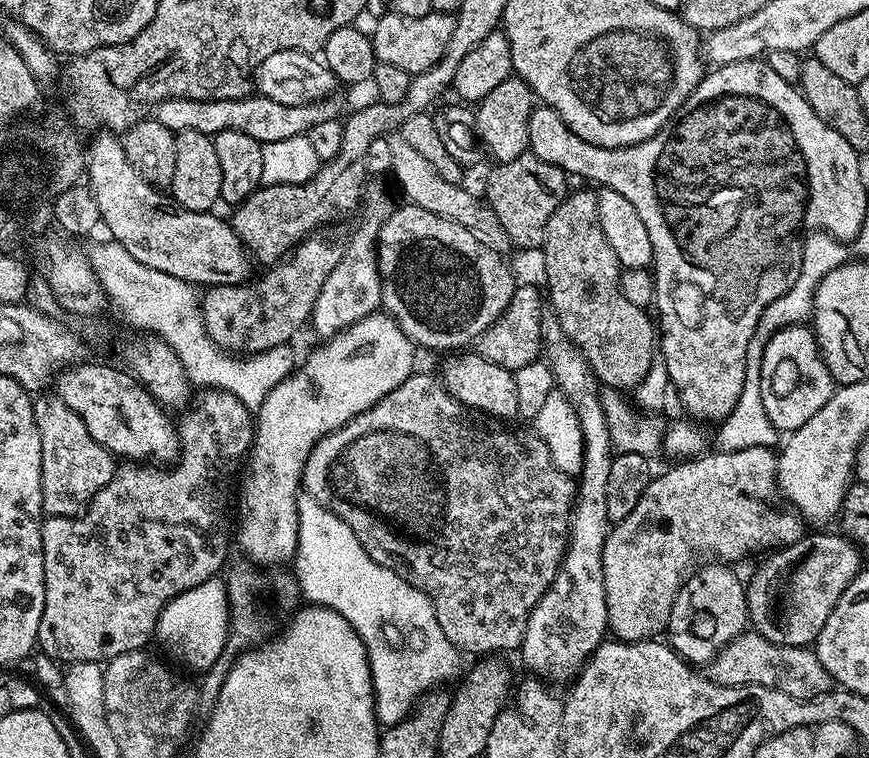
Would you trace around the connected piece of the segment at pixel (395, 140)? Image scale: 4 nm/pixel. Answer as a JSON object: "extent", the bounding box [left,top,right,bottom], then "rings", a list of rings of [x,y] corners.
{"extent":[388,134,510,253],"rings":[[[398,134],[389,135],[388,141],[392,157],[390,176],[400,183],[400,188],[404,191],[403,199],[407,203],[422,210],[430,210],[430,214],[438,214],[438,218],[458,222],[458,226],[466,226],[466,230],[474,233],[482,243],[490,246],[495,252],[507,253],[507,248],[510,248],[508,235],[506,230],[502,230],[502,222],[498,222],[498,214],[494,214],[488,203],[479,196],[468,194],[459,183],[446,182],[446,178],[439,176],[434,166],[430,166],[430,162],[426,162],[426,158],[422,158],[422,154],[418,154],[418,150],[414,150],[414,146],[410,146],[410,142],[406,142]]]}

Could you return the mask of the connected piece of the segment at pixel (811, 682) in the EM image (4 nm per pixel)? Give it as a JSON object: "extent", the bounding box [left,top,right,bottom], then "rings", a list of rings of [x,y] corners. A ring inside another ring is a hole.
{"extent":[706,630,834,700],"rings":[[[745,630],[742,635],[728,643],[713,660],[708,661],[706,675],[709,680],[714,681],[715,684],[721,684],[724,688],[726,686],[766,686],[782,690],[782,694],[790,694],[790,698],[799,700],[817,700],[822,694],[833,691],[834,688],[831,674],[826,670],[826,666],[822,666],[822,662],[811,647],[799,648],[775,644],[755,630]]]}

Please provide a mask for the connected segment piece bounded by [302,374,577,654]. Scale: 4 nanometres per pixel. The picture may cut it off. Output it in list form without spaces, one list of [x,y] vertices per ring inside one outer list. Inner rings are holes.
[[[414,374],[398,386],[398,390],[390,390],[386,398],[382,398],[370,410],[358,414],[350,422],[346,422],[338,430],[323,436],[308,452],[306,466],[302,477],[302,488],[319,504],[327,504],[350,530],[362,542],[366,554],[374,558],[374,562],[385,564],[389,570],[397,572],[406,582],[421,588],[430,598],[434,610],[438,614],[438,626],[442,626],[442,634],[450,638],[455,648],[461,653],[480,652],[476,654],[504,654],[519,649],[524,642],[526,626],[530,622],[530,614],[534,606],[546,594],[546,590],[554,582],[568,548],[568,523],[572,520],[572,505],[576,502],[577,481],[558,466],[550,458],[550,450],[546,450],[546,442],[537,436],[535,431],[515,432],[512,428],[487,428],[475,420],[469,409],[458,402],[444,388],[443,379],[432,376]]]

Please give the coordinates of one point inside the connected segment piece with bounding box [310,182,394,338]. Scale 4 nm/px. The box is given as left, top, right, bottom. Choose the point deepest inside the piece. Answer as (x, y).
(352, 292)

